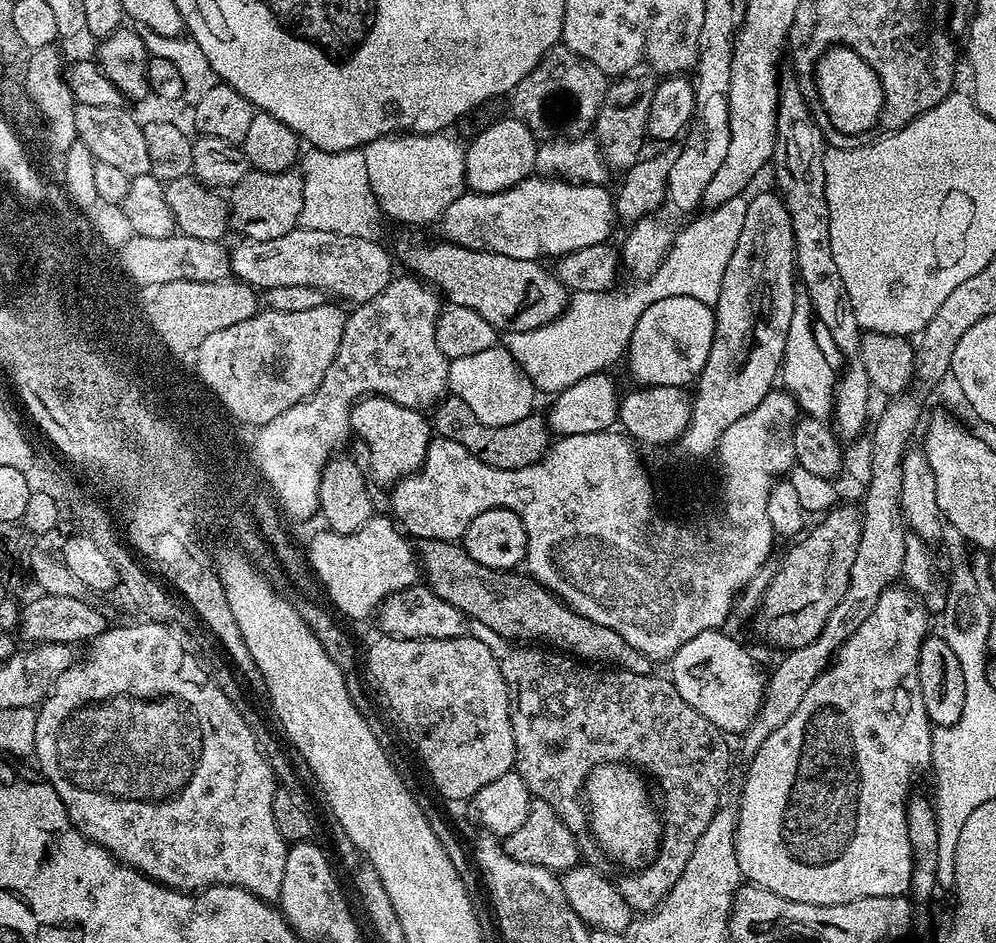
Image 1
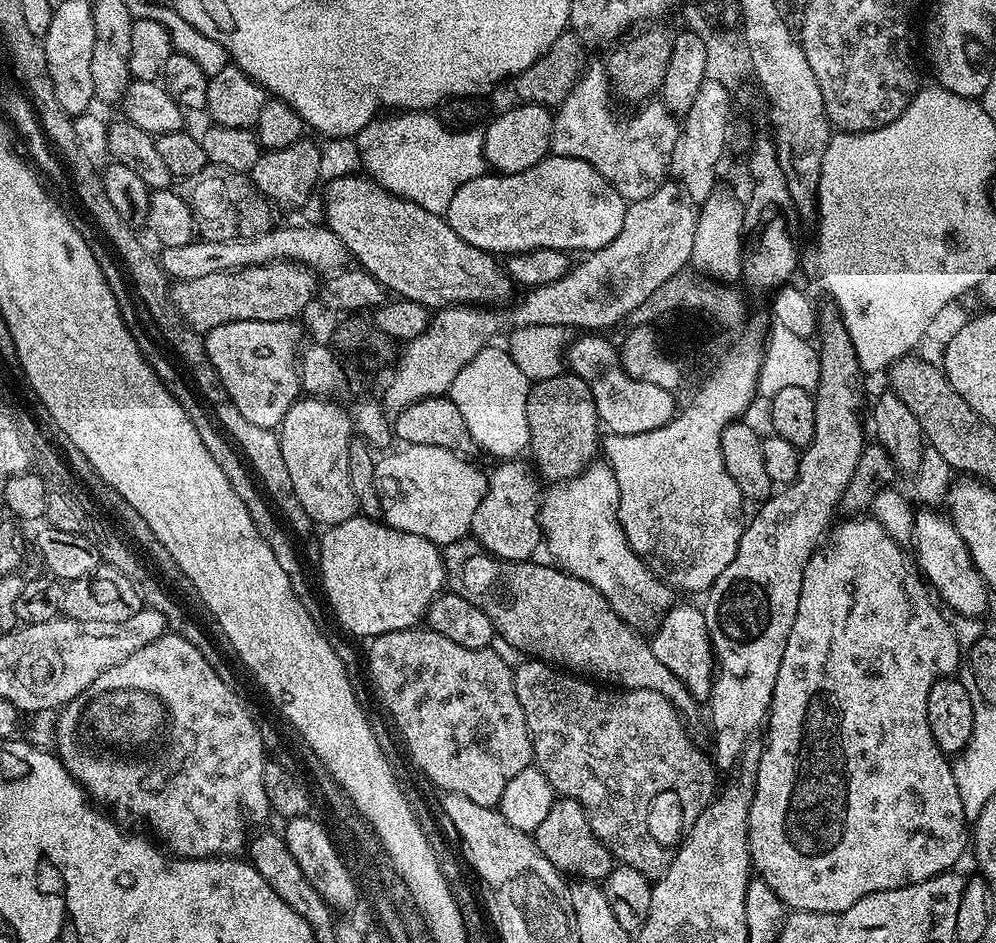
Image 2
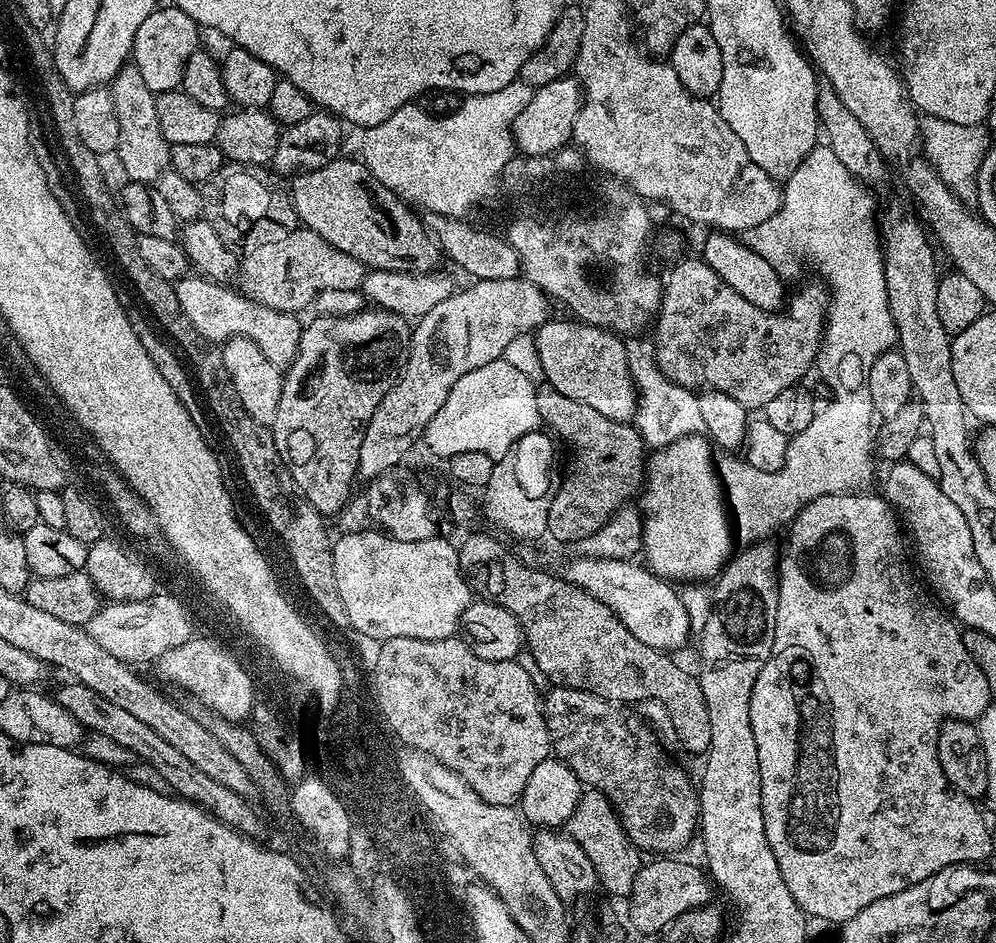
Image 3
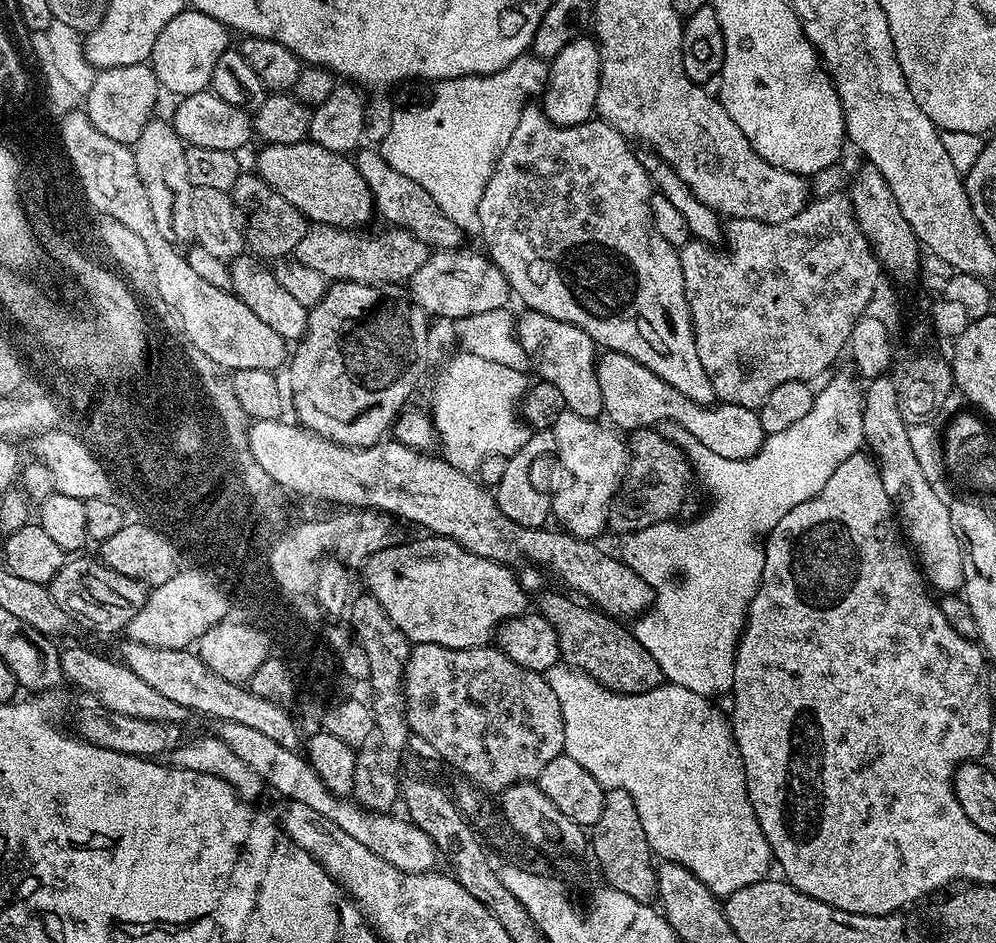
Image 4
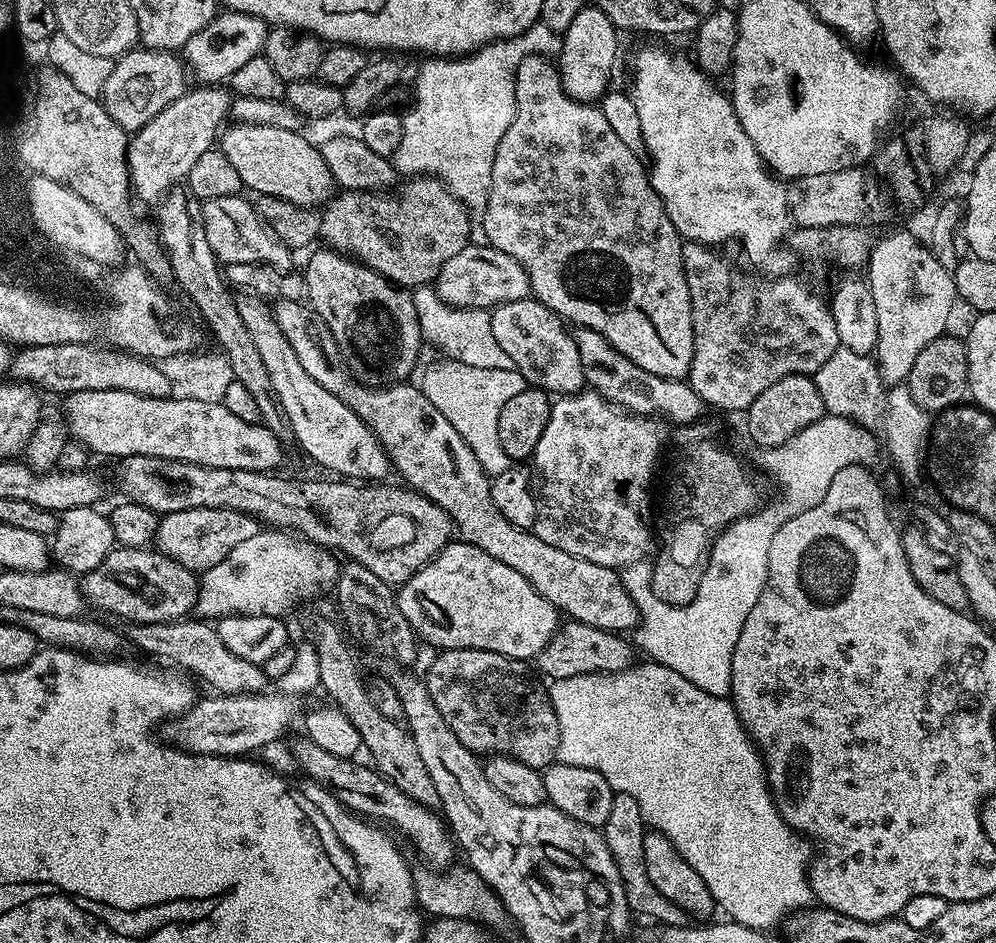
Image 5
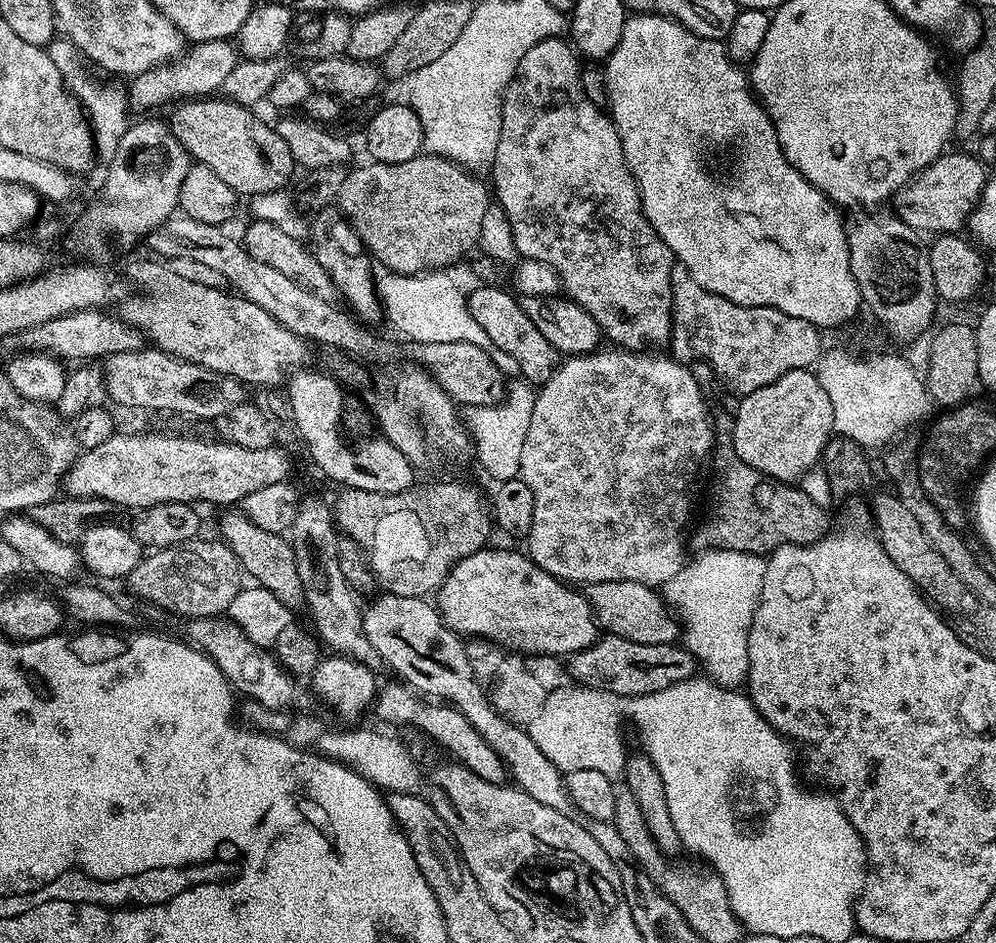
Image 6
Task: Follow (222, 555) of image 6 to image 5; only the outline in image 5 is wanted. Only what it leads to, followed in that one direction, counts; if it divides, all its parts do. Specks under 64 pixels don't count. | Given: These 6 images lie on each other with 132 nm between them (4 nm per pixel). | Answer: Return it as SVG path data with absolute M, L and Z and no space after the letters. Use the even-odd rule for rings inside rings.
M113 547L110 554L97 568L83 573L79 577L80 593L85 601L92 604L100 612L109 612L123 622L134 624L153 624L154 622L174 622L183 620L193 611L198 587L197 573L191 572L186 566L174 562L170 557L163 556L160 551L146 548Z

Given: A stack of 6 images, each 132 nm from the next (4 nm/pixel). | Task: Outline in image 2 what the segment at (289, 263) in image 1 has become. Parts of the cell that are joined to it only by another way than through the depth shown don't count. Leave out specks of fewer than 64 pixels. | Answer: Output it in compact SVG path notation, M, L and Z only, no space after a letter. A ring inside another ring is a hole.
M273 226L254 238L227 240L226 242L210 242L193 238L186 246L161 247L158 259L164 268L164 273L176 282L190 278L203 278L206 274L233 272L235 268L269 264L271 260L291 260L294 264L304 264L320 274L331 274L343 269L350 256L343 242L326 226L306 227L310 228Z

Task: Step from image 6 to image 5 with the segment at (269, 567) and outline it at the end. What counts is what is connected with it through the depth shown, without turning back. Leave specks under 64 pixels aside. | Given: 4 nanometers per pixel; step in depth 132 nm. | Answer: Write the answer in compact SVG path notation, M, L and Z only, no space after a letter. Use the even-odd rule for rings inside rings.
M320 620L312 628L310 641L318 654L321 674L319 687L332 699L329 701L335 707L340 708L342 714L346 714L346 718L350 718L350 722L360 735L363 751L365 753L368 751L372 755L371 763L376 771L381 772L390 782L394 782L394 786L398 786L402 794L414 798L414 802L433 810L439 809L438 790L435 789L434 782L431 781L430 774L426 771L425 764L422 763L414 738L403 723L397 722L378 707L369 685L364 685L364 680L360 677L360 668L356 665L347 642L344 641L345 633L341 632L328 620Z

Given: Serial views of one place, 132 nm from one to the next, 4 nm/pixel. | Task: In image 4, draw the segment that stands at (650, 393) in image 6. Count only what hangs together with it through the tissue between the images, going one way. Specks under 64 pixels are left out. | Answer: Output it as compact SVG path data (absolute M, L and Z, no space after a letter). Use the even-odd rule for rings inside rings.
M566 410L550 429L556 443L554 456L560 459L568 475L568 484L562 485L556 496L554 492L551 497L552 516L563 531L580 540L592 540L603 528L609 527L608 508L614 503L630 460L627 443L619 440L611 427L600 423L599 419L582 418Z

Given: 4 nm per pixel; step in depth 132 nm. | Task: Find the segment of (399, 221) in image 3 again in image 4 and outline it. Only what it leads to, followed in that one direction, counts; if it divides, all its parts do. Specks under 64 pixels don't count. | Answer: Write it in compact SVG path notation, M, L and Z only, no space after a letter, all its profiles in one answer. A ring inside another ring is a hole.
M311 142L299 144L270 144L261 147L255 171L290 206L302 213L312 224L329 224L335 228L360 230L368 219L373 219L374 205L366 178L358 174L347 155L331 152Z

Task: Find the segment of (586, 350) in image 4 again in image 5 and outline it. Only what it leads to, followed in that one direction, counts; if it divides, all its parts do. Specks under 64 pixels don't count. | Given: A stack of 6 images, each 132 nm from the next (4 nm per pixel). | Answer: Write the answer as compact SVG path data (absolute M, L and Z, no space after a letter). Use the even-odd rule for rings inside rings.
M529 298L498 304L491 314L490 330L494 330L494 339L528 386L539 386L545 393L556 392L560 396L573 395L585 387L582 358L578 358L572 332L541 300Z

